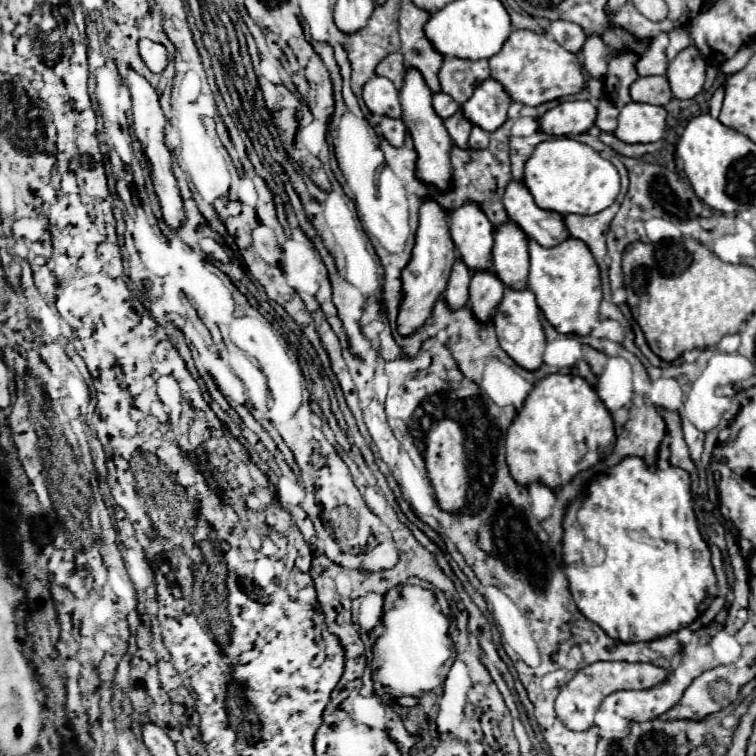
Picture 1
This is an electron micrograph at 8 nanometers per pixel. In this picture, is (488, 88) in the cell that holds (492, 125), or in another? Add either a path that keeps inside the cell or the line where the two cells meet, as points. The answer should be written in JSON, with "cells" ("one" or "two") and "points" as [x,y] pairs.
{"cells":"one","points":[[503,106]]}

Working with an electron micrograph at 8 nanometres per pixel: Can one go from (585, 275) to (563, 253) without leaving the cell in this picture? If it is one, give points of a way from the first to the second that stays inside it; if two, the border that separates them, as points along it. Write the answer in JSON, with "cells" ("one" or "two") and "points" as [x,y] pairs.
{"cells":"one","points":[[580,257]]}

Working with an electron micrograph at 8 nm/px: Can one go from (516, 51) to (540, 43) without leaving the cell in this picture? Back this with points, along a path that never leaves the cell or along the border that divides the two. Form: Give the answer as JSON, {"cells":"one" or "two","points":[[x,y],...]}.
{"cells":"one","points":[[526,44]]}

